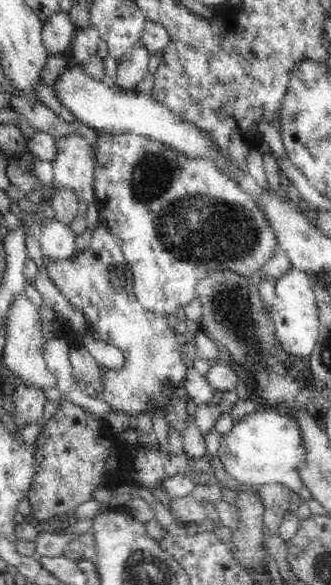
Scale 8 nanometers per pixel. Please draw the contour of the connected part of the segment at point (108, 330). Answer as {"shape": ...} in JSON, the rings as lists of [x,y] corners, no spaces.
{"shape":[[[98,226],[83,254],[74,254],[58,263],[47,263],[46,270],[70,304],[86,316],[96,336],[116,345],[126,357],[126,363],[119,371],[100,367],[103,399],[115,412],[127,414],[131,420],[139,414],[155,416],[153,412],[159,408],[167,428],[179,432],[184,439],[191,432],[194,419],[189,415],[188,368],[183,363],[182,345],[177,340],[177,332],[167,325],[166,317],[150,312],[139,302],[131,269],[123,260],[123,253],[112,234],[105,226]]]}

